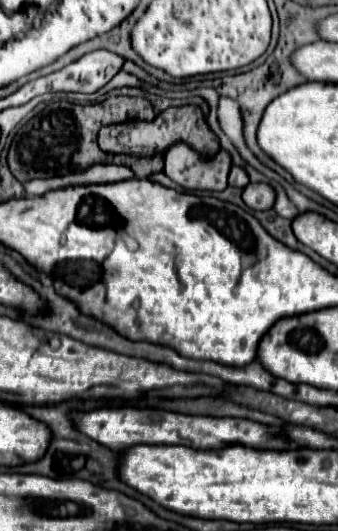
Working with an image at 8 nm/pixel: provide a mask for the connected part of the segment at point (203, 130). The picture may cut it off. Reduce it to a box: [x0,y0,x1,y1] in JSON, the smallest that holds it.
[98,104,220,156]

